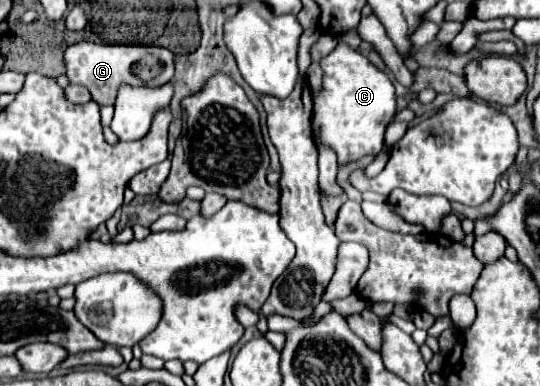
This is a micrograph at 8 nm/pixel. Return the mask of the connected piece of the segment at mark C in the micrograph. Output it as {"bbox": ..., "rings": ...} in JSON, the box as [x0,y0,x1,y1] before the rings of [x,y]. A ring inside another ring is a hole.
{"bbox":[313,41,395,165],"rings":[[[339,41],[337,47],[321,59],[321,69],[325,71],[323,75],[323,91],[317,93],[313,99],[315,107],[313,107],[313,129],[315,129],[315,139],[331,149],[335,149],[337,157],[339,157],[339,165],[347,163],[347,161],[355,161],[361,157],[373,157],[381,151],[383,147],[383,133],[387,129],[387,125],[391,123],[393,115],[395,115],[395,87],[391,83],[391,79],[377,69],[367,57],[363,57],[359,51],[351,49],[347,43]]]}

